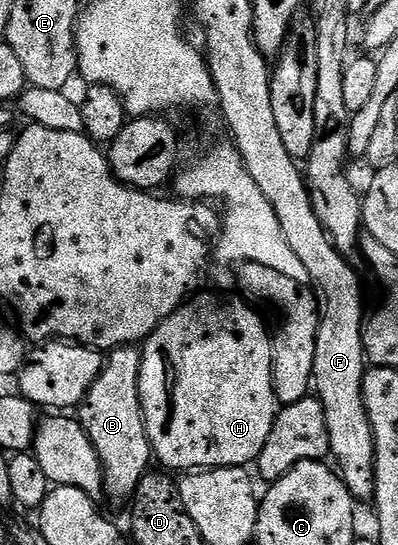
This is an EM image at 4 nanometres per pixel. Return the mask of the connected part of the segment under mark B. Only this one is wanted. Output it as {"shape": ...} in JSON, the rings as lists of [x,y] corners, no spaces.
{"shape":[[[122,345],[111,350],[104,362],[104,370],[98,379],[94,379],[78,409],[80,425],[90,443],[94,443],[94,451],[98,451],[100,466],[104,469],[104,493],[116,501],[127,502],[135,496],[140,480],[150,473],[148,464],[154,461],[140,406],[140,354],[141,350],[136,345]]]}

